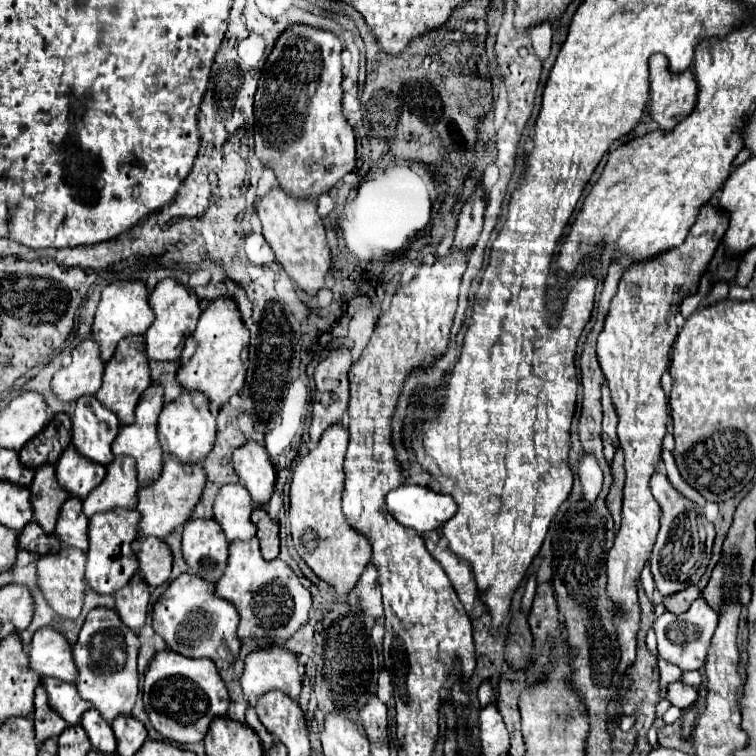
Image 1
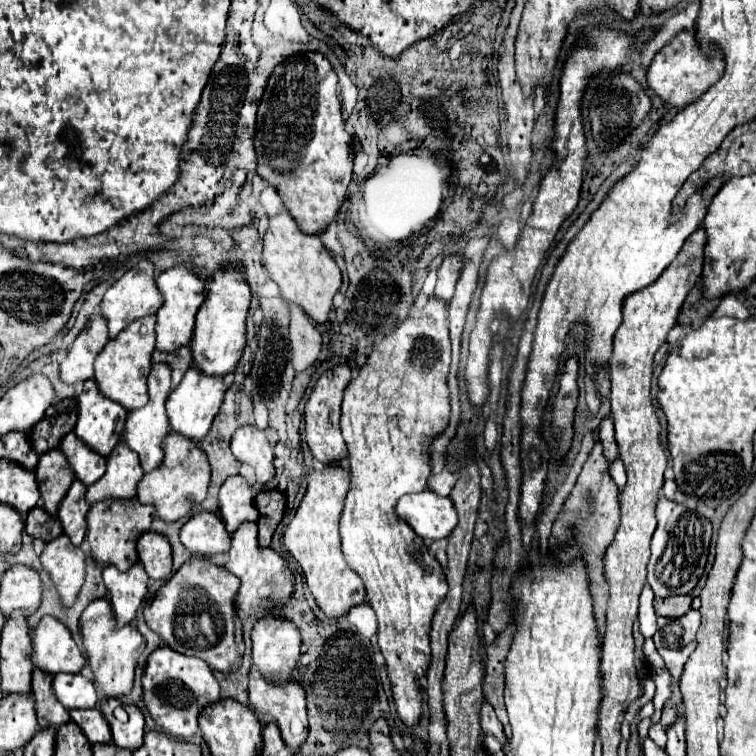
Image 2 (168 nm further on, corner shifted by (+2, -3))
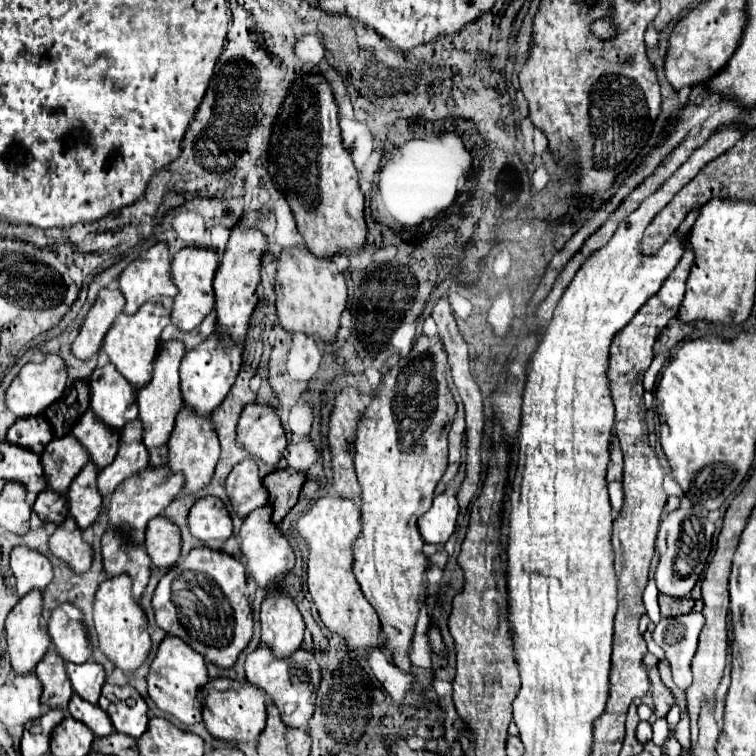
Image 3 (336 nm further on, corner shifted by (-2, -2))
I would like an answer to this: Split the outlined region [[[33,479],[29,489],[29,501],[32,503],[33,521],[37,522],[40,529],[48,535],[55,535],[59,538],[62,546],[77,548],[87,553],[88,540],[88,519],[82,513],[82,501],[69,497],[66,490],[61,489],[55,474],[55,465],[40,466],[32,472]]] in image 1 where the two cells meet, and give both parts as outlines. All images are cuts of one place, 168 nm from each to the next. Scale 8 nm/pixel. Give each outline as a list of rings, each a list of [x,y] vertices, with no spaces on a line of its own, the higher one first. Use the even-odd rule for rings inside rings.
[[[55,465],[40,466],[32,472],[29,489],[32,503],[33,521],[48,535],[55,535],[55,526],[69,494],[61,489],[55,474]]]
[[[68,497],[60,509],[60,515],[55,526],[55,536],[59,538],[62,546],[77,548],[87,553],[88,519],[82,513],[82,501]]]

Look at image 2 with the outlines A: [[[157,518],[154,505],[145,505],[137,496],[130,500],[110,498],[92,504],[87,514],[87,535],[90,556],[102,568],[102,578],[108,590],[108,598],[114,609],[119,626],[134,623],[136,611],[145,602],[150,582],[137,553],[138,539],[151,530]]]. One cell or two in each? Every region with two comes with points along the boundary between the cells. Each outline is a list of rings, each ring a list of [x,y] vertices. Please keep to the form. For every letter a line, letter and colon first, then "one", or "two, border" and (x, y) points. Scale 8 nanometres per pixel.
A: two, border (138, 559), (125, 570), (120, 570), (110, 563), (105, 564), (102, 568)

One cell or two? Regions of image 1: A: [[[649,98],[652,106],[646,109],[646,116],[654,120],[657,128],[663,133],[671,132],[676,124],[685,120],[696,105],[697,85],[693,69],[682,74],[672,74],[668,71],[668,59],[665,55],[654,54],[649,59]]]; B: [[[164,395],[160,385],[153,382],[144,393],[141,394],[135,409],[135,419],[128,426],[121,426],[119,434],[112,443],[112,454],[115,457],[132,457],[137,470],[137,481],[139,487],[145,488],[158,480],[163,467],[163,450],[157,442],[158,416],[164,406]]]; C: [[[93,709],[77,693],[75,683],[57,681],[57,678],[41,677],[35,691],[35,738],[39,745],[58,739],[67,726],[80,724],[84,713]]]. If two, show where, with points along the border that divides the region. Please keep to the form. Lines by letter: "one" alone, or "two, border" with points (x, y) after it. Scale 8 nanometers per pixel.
A: one
B: one
C: two, border (40, 685), (44, 688), (49, 707), (68, 725)

